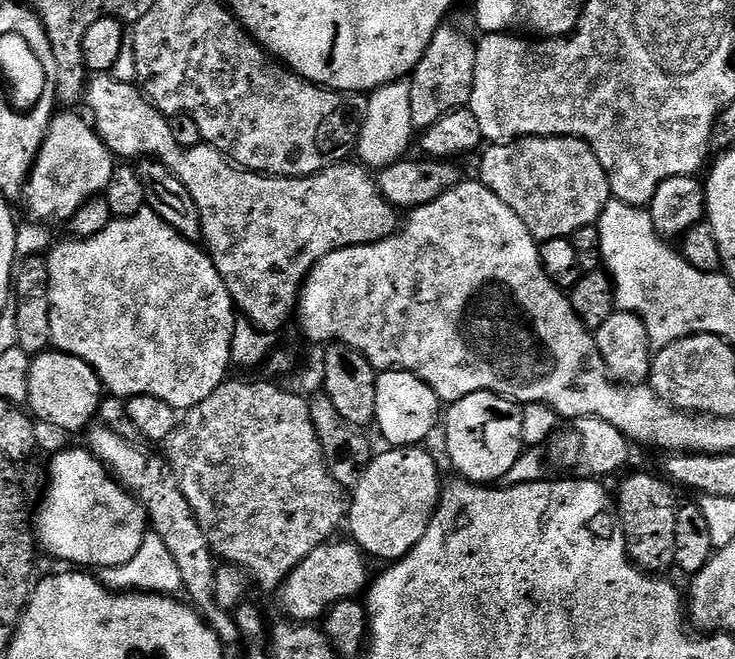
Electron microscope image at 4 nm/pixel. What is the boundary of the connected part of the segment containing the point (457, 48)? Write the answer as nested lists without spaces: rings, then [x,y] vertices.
[[[451,22],[440,25],[424,57],[416,64],[416,70],[410,77],[412,85],[408,88],[408,104],[412,107],[411,127],[416,130],[434,126],[446,114],[463,108],[472,99],[474,66],[476,65],[475,39],[471,40],[460,28]]]

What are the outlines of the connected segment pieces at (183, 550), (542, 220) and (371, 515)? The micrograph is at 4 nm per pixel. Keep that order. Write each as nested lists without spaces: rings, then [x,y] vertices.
[[[93,427],[87,433],[87,436],[89,435],[86,441],[87,447],[94,453],[97,460],[111,469],[125,485],[133,484],[128,486],[131,486],[139,496],[150,520],[152,516],[152,524],[156,527],[153,528],[155,535],[161,537],[163,544],[171,552],[175,571],[180,571],[180,576],[184,579],[184,588],[192,595],[191,601],[199,609],[205,610],[204,608],[212,607],[215,609],[218,604],[216,599],[218,564],[190,502],[186,502],[186,498],[180,492],[180,486],[172,474],[171,467],[166,466],[163,459],[148,460],[144,452],[128,452],[132,448],[131,442],[126,437],[119,436],[114,429],[95,428]]]
[[[522,136],[518,140],[493,143],[488,146],[488,149],[486,148],[483,149],[484,157],[480,160],[479,183],[485,184],[491,192],[498,194],[498,198],[502,198],[502,202],[506,202],[506,206],[510,206],[510,210],[514,210],[514,214],[518,214],[518,218],[522,218],[522,222],[530,229],[537,241],[545,242],[550,239],[575,237],[575,232],[580,232],[583,228],[590,227],[591,224],[593,227],[599,221],[602,210],[608,205],[609,200],[613,199],[612,187],[608,181],[608,171],[602,166],[602,162],[598,162],[592,147],[586,141],[579,140],[577,136]]]
[[[389,447],[381,456],[373,455],[362,482],[351,489],[346,528],[352,531],[351,539],[369,557],[395,562],[422,542],[442,495],[440,468],[426,449]]]

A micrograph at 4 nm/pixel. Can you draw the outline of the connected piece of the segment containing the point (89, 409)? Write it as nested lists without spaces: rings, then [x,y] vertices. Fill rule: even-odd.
[[[55,350],[31,357],[31,361],[27,402],[31,415],[37,421],[45,420],[64,432],[83,433],[93,423],[91,420],[100,408],[102,385],[98,374],[86,362],[82,362],[82,358],[74,358],[70,354]]]

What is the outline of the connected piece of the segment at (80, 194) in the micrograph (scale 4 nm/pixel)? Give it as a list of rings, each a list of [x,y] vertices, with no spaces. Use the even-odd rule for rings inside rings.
[[[75,111],[53,115],[48,133],[40,147],[36,165],[28,178],[26,201],[35,219],[71,221],[72,216],[86,201],[107,193],[110,178],[118,167],[117,157],[104,145],[95,127],[87,119],[75,116]]]

